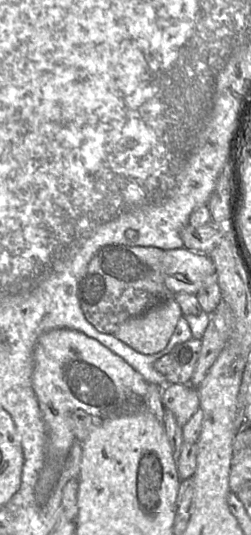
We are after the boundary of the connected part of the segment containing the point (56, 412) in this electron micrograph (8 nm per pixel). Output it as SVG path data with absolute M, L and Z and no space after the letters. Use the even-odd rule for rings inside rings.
M54 329L42 334L34 348L32 388L47 433L44 466L35 485L35 498L44 505L54 489L74 442L71 414L82 410L100 419L134 414L145 410L148 383L121 357L85 334Z

